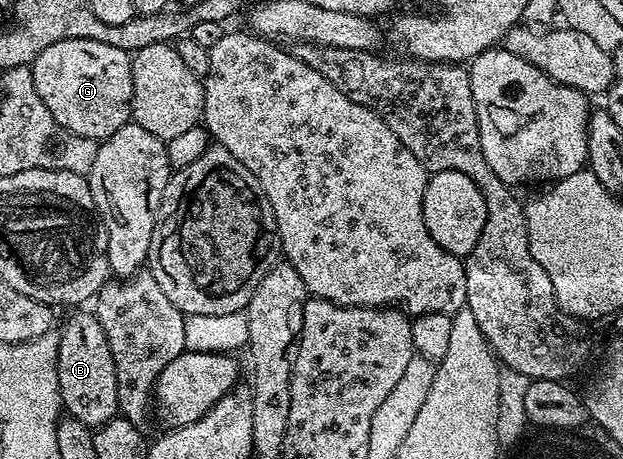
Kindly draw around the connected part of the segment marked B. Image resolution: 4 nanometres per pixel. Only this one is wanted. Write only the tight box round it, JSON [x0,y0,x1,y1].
[56,311,118,430]

